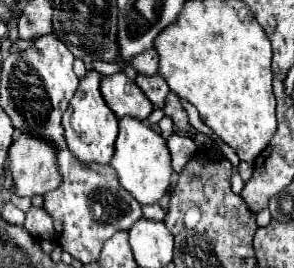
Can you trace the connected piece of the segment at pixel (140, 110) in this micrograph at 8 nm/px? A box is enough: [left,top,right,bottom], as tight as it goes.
[101,71,153,121]

